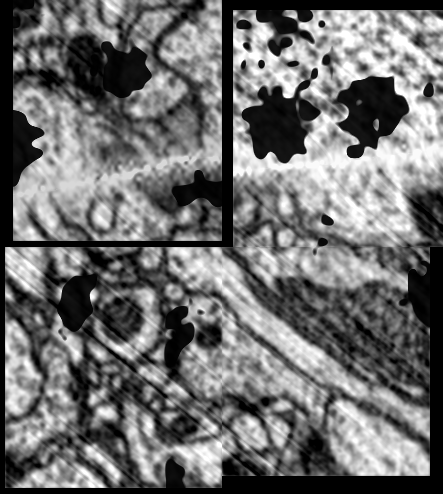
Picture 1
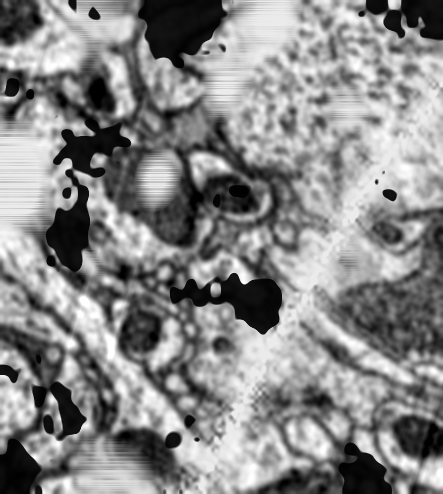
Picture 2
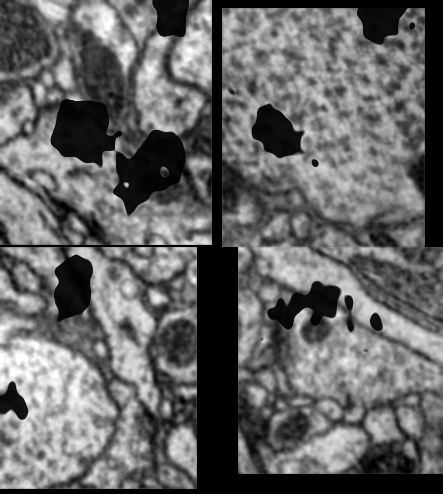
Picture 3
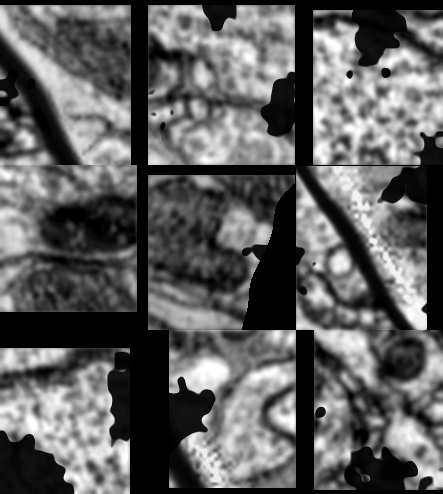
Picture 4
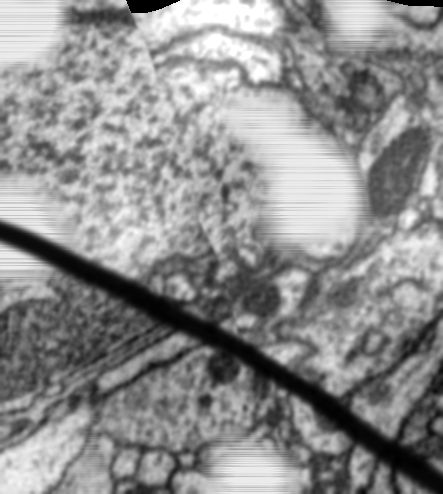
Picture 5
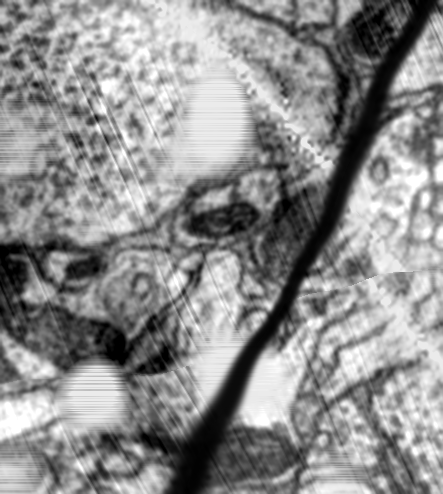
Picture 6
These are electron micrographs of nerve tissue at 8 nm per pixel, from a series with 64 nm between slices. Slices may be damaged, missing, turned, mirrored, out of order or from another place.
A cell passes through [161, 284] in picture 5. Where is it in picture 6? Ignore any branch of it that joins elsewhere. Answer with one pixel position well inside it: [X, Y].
[190, 263]

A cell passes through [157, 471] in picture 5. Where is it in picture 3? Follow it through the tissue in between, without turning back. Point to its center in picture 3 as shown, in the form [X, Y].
[381, 422]

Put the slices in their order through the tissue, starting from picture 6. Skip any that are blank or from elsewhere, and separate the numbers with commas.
6, 2, 4, 1, 3, 5

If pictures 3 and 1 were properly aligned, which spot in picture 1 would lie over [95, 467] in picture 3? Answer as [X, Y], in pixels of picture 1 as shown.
[16, 428]

